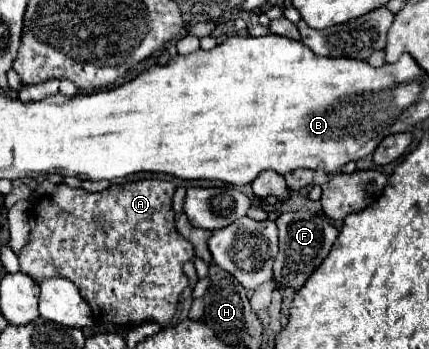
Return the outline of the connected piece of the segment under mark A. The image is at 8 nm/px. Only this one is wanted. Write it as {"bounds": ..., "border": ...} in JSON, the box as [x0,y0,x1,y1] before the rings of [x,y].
{"bounds":[18,179,194,327],"border":[[[158,179],[110,185],[102,193],[88,193],[82,187],[72,189],[60,183],[52,195],[40,199],[28,211],[30,241],[18,255],[20,271],[36,281],[42,281],[44,277],[70,279],[90,305],[94,319],[100,323],[136,327],[154,321],[160,327],[166,327],[176,313],[180,293],[190,283],[182,271],[182,265],[194,257],[192,243],[174,231],[174,189],[176,187],[170,181]]]}

